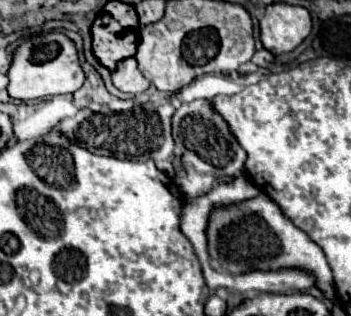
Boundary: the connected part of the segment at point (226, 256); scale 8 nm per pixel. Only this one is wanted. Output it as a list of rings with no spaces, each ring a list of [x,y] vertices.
[[[259,194],[251,200],[211,210],[213,218],[209,218],[207,224],[207,250],[213,270],[229,274],[285,268],[303,270],[315,278],[315,286],[323,292],[325,298],[335,300],[333,274],[325,262],[323,250],[315,242],[309,242],[309,236],[303,230],[297,230],[297,226],[293,226],[275,206],[277,204],[267,194]]]

